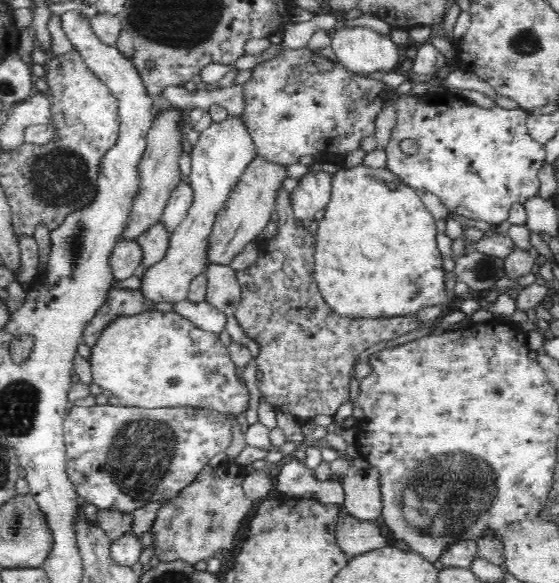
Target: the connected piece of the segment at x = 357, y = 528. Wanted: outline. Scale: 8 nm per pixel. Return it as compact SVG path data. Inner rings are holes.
M352 515L342 516L335 522L335 539L348 557L387 544L375 521L363 521Z

